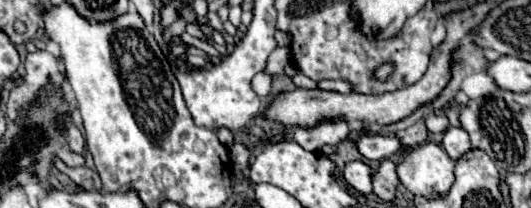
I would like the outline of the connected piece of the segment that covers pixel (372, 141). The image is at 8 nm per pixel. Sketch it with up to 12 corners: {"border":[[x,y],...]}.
{"border":[[363,134],[357,148],[367,160],[405,152],[397,136]]}

